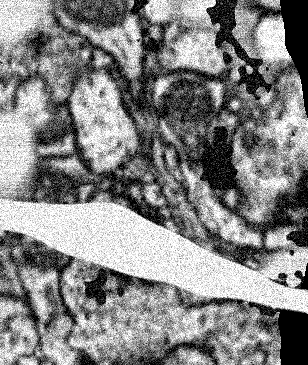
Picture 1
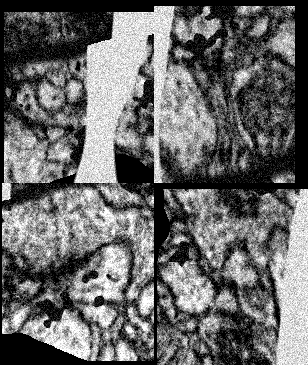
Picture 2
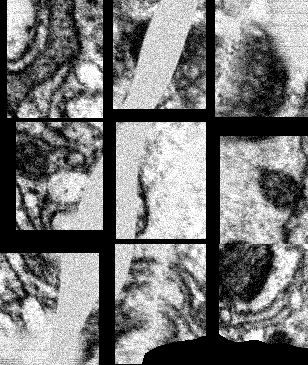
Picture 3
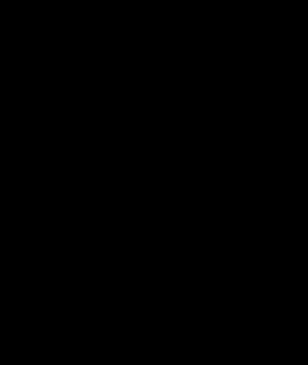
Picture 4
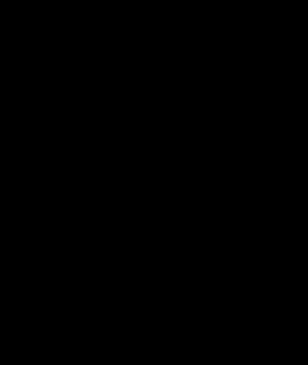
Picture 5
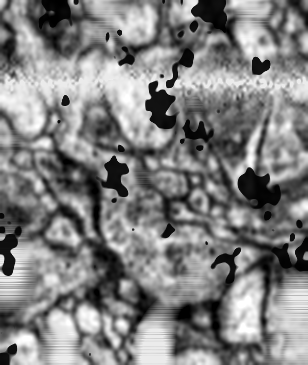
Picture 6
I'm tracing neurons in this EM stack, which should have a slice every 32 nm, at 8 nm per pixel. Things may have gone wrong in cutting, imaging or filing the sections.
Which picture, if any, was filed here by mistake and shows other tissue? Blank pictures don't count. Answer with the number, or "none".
3

